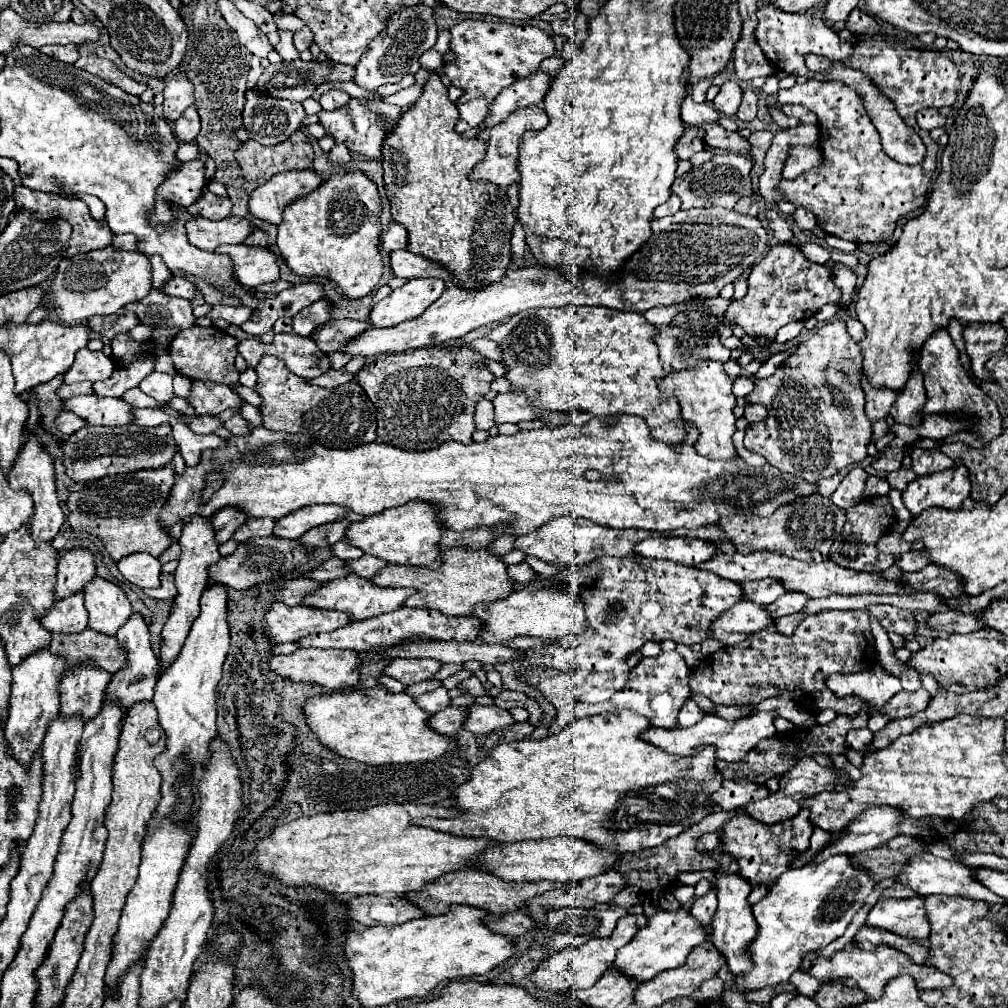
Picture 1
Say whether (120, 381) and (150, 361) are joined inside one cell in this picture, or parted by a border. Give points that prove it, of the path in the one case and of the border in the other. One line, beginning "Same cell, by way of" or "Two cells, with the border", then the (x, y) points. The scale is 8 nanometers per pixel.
Same cell, by way of (124, 383)

